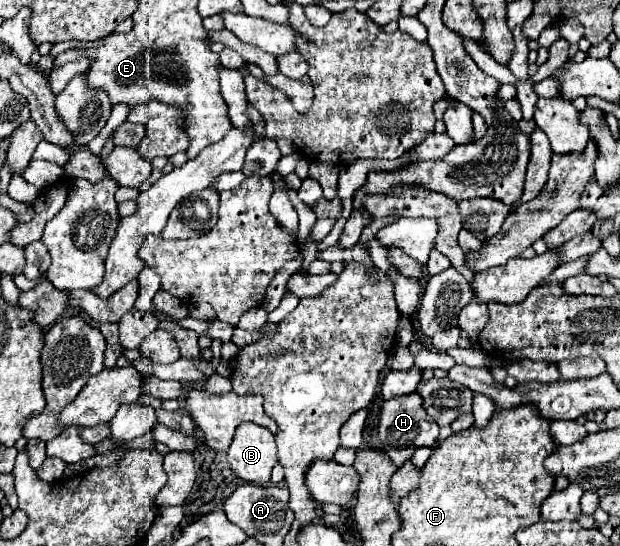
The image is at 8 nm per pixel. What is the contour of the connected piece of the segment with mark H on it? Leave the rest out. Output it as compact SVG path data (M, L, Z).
M418 392L404 394L402 398L394 398L382 404L380 424L378 424L378 444L382 452L388 452L390 460L400 468L418 446L432 446L438 438L438 424L426 414L422 396Z

